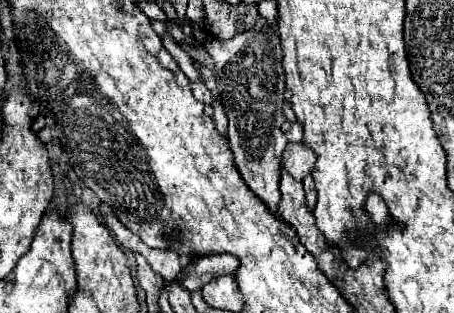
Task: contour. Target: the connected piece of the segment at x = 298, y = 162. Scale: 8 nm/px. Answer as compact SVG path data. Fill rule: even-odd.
M288 144L284 154L282 154L282 168L294 178L294 180L304 180L316 162L316 154L312 150L306 150L306 146L298 144L292 146Z

